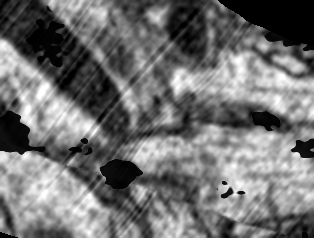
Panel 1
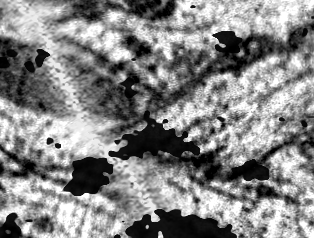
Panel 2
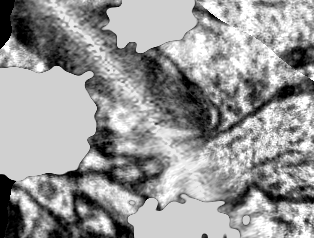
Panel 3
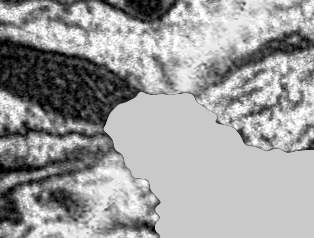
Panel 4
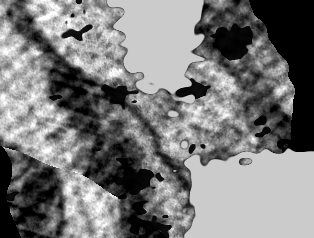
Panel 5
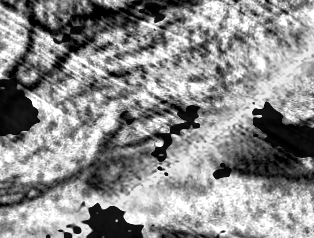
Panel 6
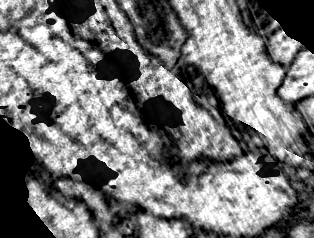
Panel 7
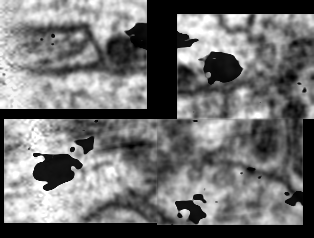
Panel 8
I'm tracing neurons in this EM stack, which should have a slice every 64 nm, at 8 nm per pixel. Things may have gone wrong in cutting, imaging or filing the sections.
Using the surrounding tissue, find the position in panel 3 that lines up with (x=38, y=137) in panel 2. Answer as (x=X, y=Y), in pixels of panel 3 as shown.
(x=106, y=128)

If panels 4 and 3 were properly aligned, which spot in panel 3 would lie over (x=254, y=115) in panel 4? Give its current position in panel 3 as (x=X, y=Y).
(x=281, y=146)

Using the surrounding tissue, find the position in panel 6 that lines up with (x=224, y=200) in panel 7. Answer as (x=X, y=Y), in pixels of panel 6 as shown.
(x=61, y=116)

